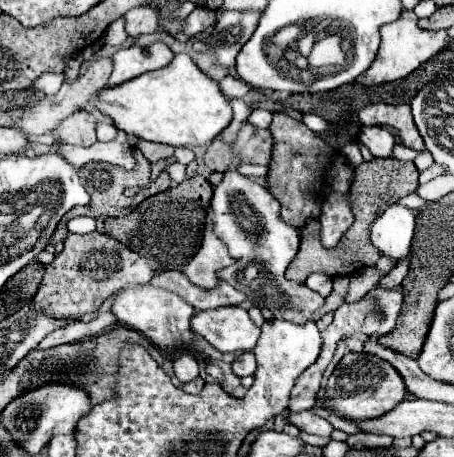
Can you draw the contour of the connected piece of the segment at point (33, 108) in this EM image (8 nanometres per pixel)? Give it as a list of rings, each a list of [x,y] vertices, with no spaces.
[[[98,58],[98,60],[94,60],[94,62],[88,66],[88,70],[86,70],[78,80],[74,80],[74,82],[70,82],[70,84],[68,84],[68,82],[62,84],[62,88],[60,88],[58,94],[54,94],[54,96],[44,96],[44,98],[38,100],[36,104],[26,106],[24,110],[28,112],[28,116],[24,116],[24,118],[18,122],[18,128],[24,130],[24,132],[30,132],[30,134],[50,134],[50,132],[54,132],[56,126],[58,126],[66,116],[70,116],[72,112],[84,108],[84,104],[88,102],[88,98],[96,96],[96,92],[102,88],[102,84],[106,86],[110,74],[112,74],[112,58]]]

